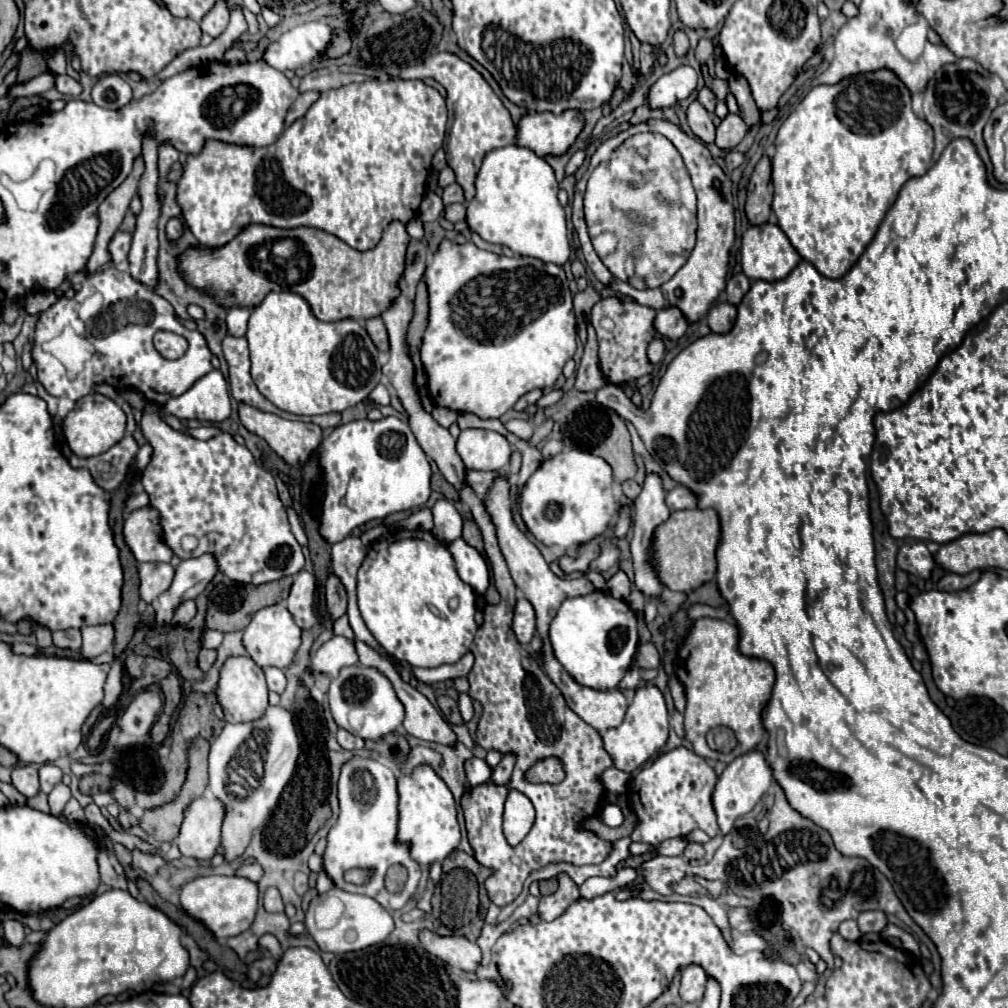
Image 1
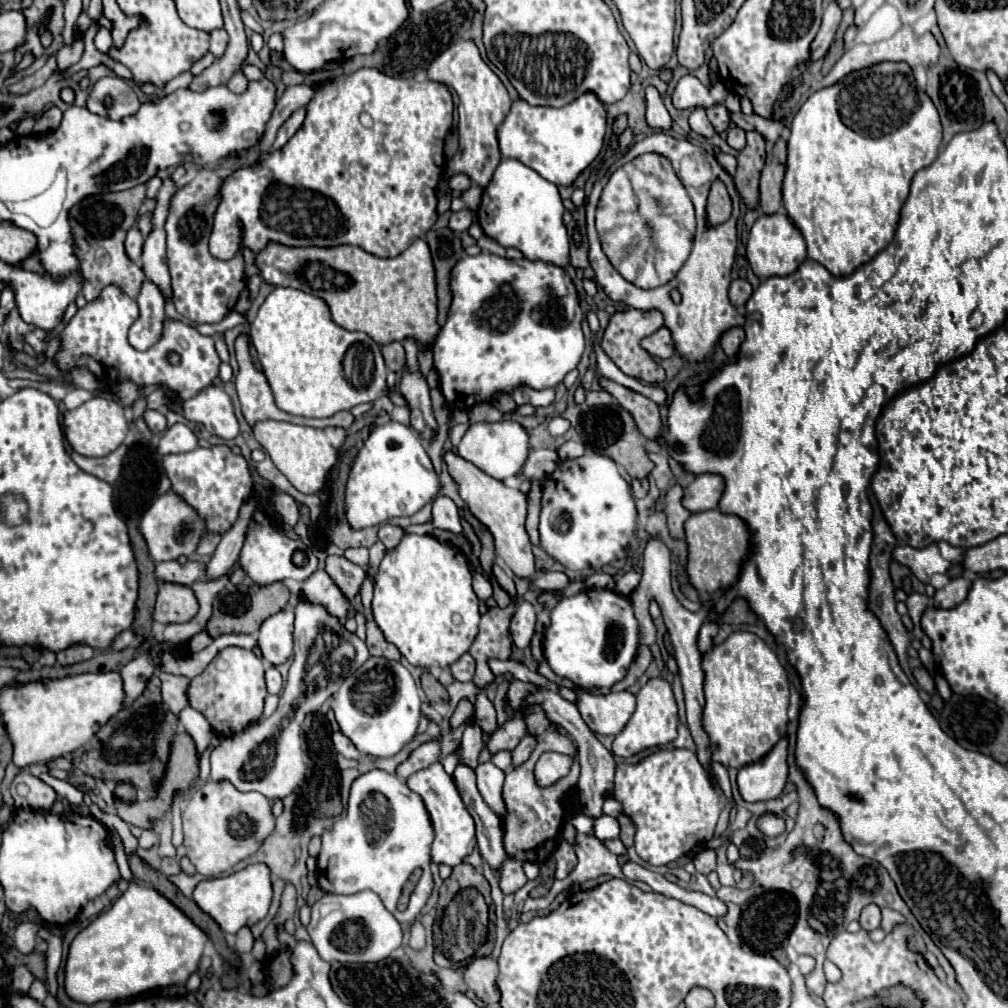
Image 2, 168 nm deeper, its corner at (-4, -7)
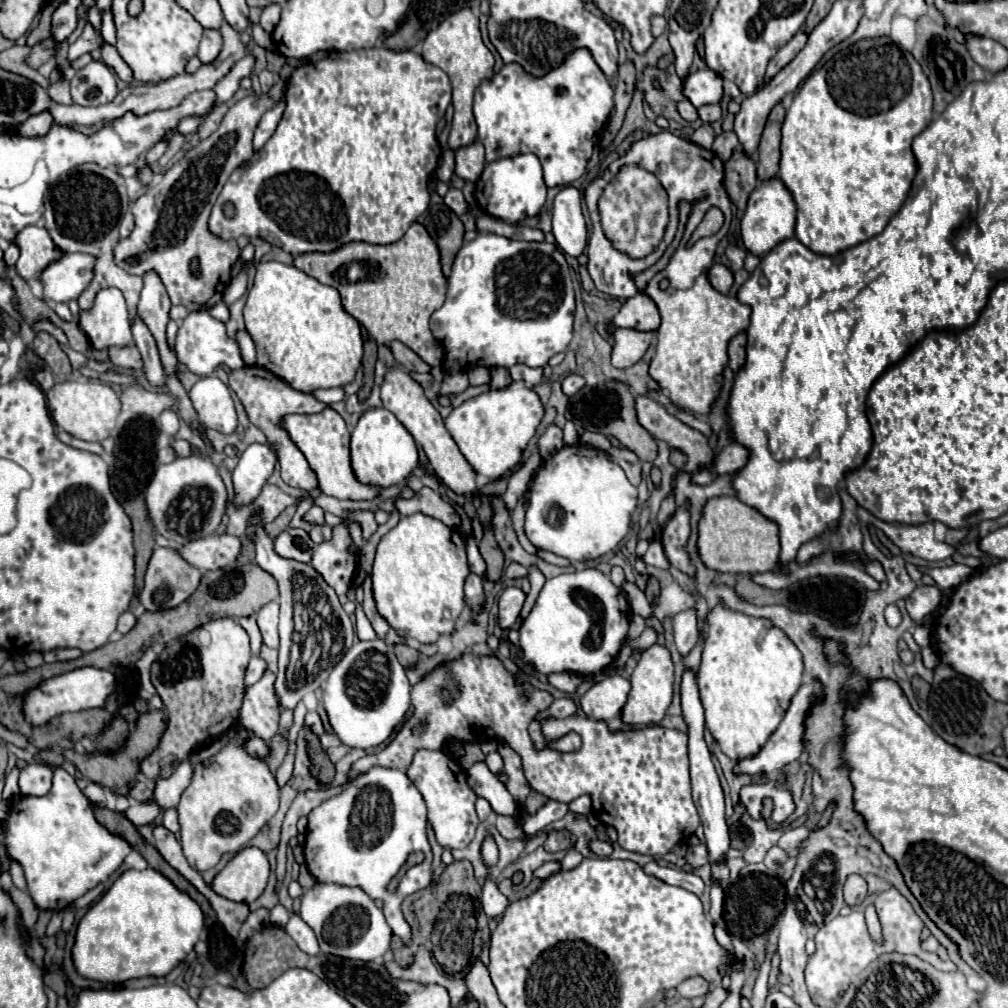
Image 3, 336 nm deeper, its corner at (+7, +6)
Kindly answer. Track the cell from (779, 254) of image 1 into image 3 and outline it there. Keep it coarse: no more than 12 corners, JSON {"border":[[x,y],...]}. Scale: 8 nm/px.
{"border":[[778,177],[750,195],[744,247],[766,255],[794,237],[796,205]]}

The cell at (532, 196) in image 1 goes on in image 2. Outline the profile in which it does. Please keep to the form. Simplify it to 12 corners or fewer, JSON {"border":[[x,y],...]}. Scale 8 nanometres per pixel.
{"border":[[501,160],[477,210],[527,260],[569,264],[553,182]]}

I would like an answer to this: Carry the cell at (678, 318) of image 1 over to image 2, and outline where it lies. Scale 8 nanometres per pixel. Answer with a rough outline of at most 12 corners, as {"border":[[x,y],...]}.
{"border":[[663,326],[639,346],[653,358],[675,354],[671,332]]}

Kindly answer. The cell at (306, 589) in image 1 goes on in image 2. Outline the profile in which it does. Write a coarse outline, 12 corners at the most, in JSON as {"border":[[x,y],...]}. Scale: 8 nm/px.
{"border":[[323,568],[303,582],[311,602],[347,618],[351,602]]}

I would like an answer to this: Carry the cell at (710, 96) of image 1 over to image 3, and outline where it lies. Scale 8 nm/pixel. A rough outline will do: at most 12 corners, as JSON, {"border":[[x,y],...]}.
{"border":[[702,105],[698,115],[704,123],[722,117],[720,105]]}

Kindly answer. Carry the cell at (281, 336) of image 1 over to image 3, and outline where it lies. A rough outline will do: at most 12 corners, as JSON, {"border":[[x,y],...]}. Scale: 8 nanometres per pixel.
{"border":[[278,261],[244,307],[258,365],[294,391],[344,387],[362,327]]}

